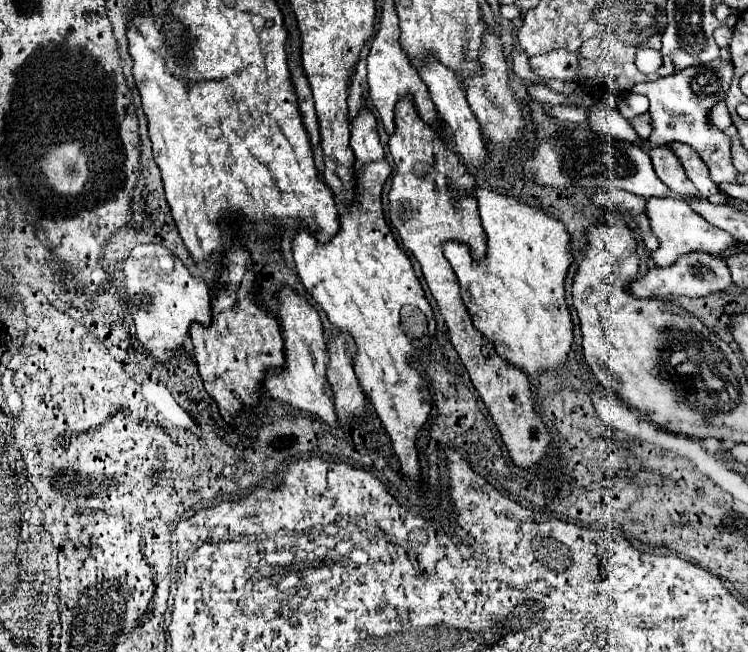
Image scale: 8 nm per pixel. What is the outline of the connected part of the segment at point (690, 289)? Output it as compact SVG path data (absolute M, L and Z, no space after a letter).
M691 253L681 259L677 259L677 265L671 265L669 269L653 267L649 273L629 287L635 297L667 297L667 295L687 295L687 297L707 297L719 291L725 291L731 285L731 273L727 269L725 261L717 261L715 257L709 257L705 253Z

